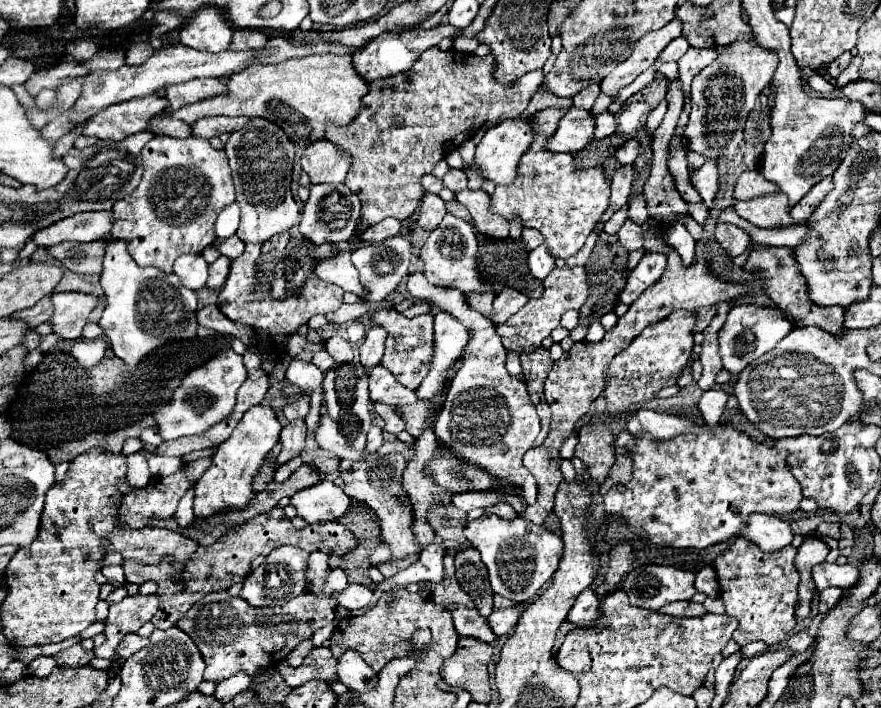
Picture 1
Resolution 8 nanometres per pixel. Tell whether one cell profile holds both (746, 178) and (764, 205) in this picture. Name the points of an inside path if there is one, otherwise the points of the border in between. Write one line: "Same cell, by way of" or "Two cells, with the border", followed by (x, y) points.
Two cells, with the border (734, 199), (749, 201), (753, 198), (764, 196), (767, 194), (777, 193), (779, 191)

